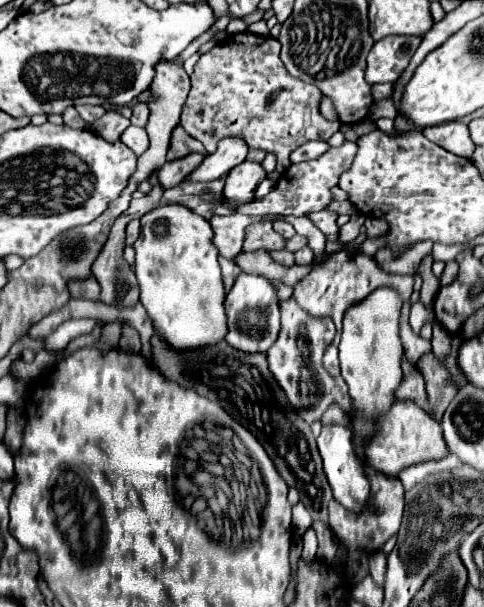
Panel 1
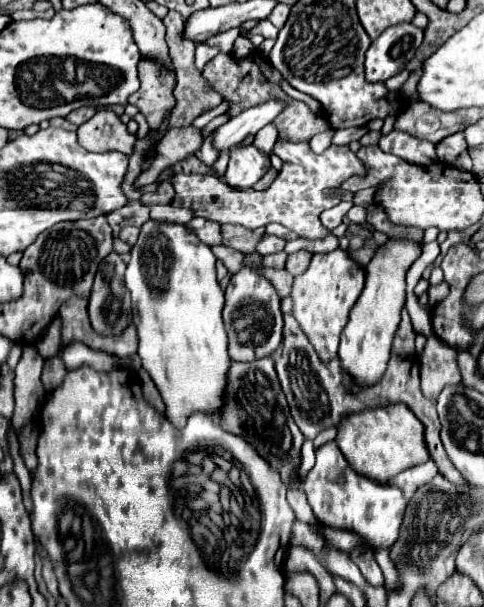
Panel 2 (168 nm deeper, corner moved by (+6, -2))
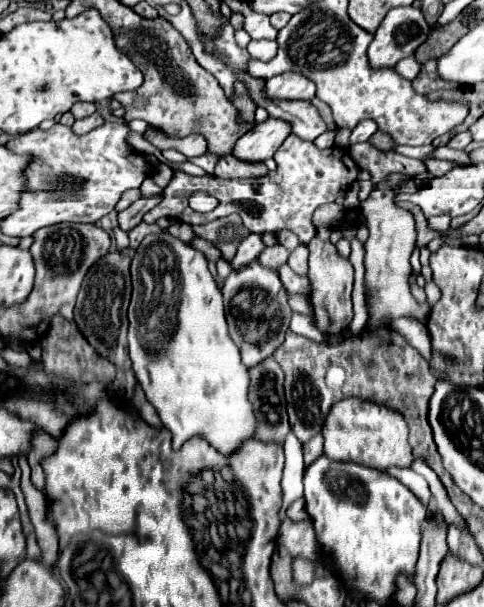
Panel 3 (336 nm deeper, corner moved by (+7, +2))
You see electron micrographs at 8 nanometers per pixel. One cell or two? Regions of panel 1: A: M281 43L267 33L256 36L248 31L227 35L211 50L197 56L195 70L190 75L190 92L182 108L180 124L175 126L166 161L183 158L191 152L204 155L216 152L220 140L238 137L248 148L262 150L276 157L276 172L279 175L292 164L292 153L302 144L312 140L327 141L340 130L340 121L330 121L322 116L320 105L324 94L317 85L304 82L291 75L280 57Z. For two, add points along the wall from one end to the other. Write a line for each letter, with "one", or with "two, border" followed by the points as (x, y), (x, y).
A: two, border (180, 123), (192, 137), (202, 144), (208, 153)

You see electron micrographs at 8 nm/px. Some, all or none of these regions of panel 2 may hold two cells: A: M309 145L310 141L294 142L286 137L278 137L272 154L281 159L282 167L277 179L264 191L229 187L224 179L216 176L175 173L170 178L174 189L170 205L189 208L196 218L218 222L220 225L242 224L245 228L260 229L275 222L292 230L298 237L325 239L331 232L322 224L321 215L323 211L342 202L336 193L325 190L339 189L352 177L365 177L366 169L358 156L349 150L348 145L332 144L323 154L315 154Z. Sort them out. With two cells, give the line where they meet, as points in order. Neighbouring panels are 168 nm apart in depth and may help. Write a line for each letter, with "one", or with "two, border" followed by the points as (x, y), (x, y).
A: one

